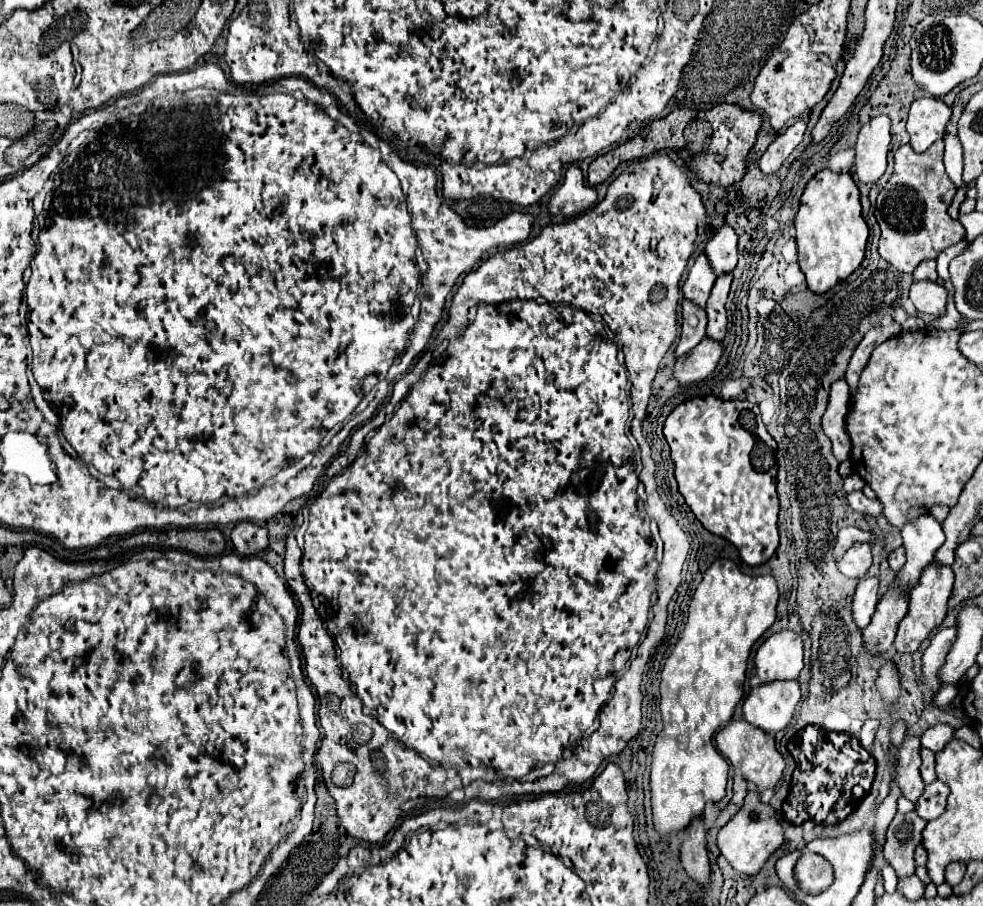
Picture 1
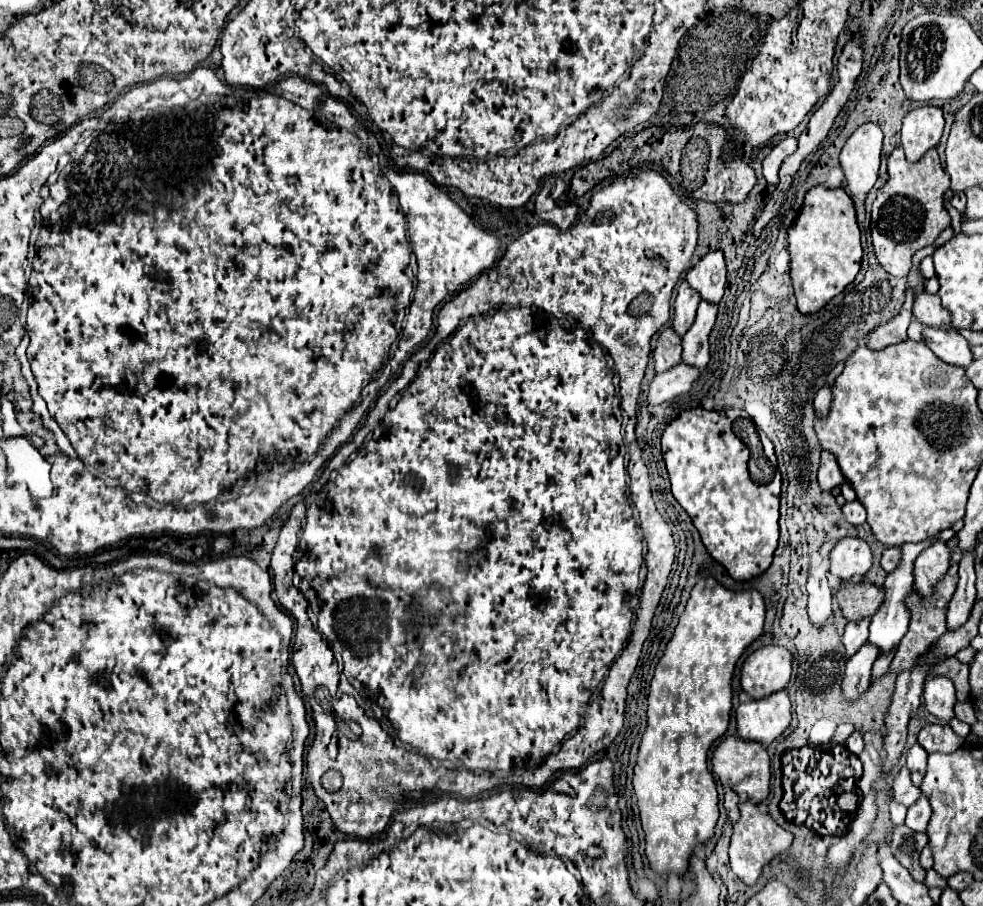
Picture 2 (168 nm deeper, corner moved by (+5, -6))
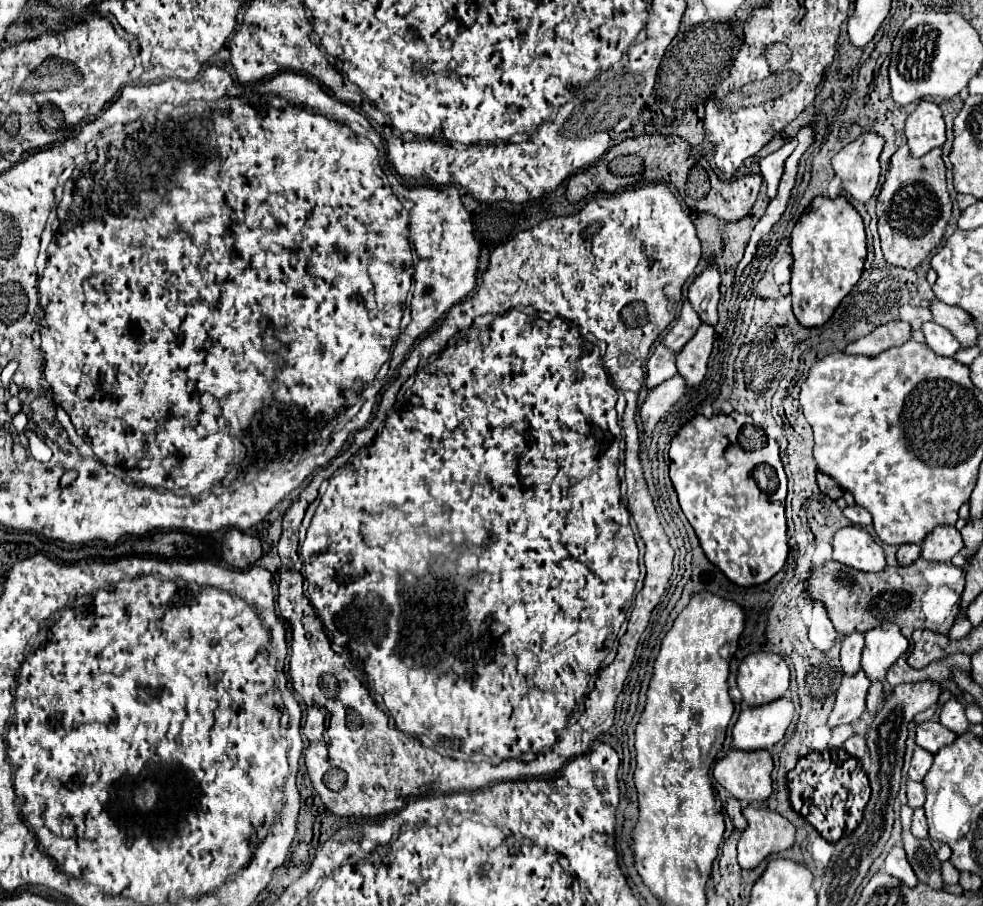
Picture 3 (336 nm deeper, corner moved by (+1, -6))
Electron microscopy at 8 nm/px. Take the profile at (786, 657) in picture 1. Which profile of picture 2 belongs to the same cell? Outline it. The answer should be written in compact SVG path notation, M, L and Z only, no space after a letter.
M768 644L752 652L742 664L742 688L758 700L784 690L792 678L792 654L784 646Z

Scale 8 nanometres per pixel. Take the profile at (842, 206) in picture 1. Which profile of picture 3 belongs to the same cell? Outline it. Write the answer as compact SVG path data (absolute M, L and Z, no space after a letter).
M838 196L836 200L830 198L814 198L812 204L804 210L800 220L796 222L792 230L792 310L800 326L804 328L816 328L822 326L830 320L838 304L844 300L844 296L856 286L856 282L862 276L864 260L866 260L866 234L864 234L864 224L860 214L852 208L852 204L844 198Z

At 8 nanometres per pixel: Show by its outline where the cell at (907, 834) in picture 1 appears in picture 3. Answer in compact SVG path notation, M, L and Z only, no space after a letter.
M908 830L904 832L904 850L908 854L908 862L912 870L916 872L918 880L928 884L934 890L942 890L942 874L940 874L940 860L936 858L936 852L930 844L930 840L918 840Z

